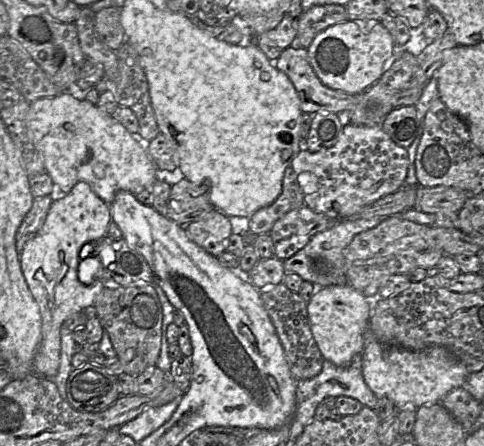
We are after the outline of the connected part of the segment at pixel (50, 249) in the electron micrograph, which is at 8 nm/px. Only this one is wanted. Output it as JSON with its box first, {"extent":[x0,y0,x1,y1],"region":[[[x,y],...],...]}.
{"extent":[19,182,111,378],"region":[[[79,182],[66,196],[53,200],[43,225],[37,234],[24,245],[19,256],[21,270],[42,317],[41,342],[33,359],[34,374],[46,378],[56,376],[60,365],[60,329],[63,322],[75,312],[91,310],[103,290],[102,280],[95,280],[89,285],[82,284],[78,279],[78,265],[80,260],[86,257],[86,251],[92,249],[90,244],[104,239],[111,221],[110,205],[96,195],[87,183]]]}

